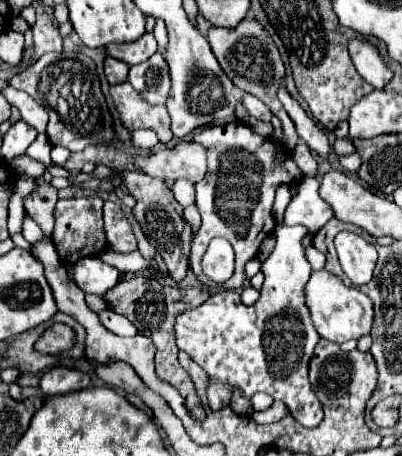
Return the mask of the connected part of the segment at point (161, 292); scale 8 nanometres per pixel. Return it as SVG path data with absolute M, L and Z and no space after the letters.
M131 276L125 280L119 280L115 284L115 288L111 288L105 298L113 304L113 310L123 314L125 318L129 318L133 322L133 326L147 334L155 346L157 346L157 354L155 354L155 364L157 364L157 376L161 376L161 380L173 384L179 394L185 398L185 406L189 408L189 414L195 420L203 420L205 418L205 410L201 406L201 400L193 388L193 382L189 378L189 374L181 368L181 364L177 362L177 344L175 344L175 332L173 332L173 320L175 316L179 316L181 312L193 310L197 306L201 306L207 298L209 292L201 290L201 288L171 288L171 286L161 286L155 278L145 278L145 276Z

